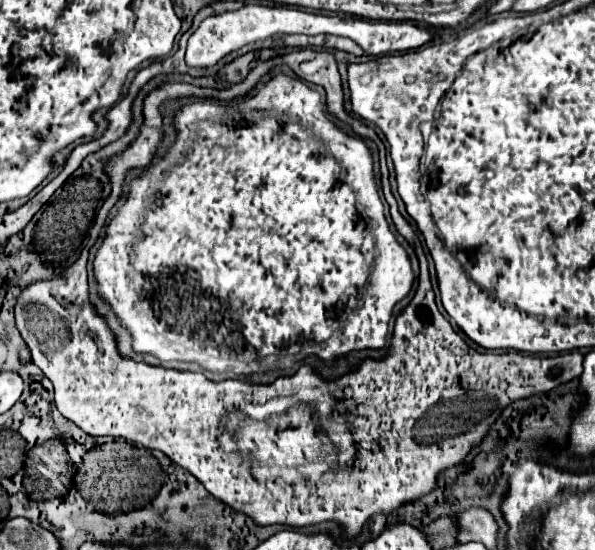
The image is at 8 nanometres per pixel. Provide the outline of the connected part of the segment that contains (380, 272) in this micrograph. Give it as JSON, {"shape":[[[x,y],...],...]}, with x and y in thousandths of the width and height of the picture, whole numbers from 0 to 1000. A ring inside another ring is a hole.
{"shape":[[[477,135],[457,142],[440,164],[434,164],[424,178],[413,178],[410,185],[400,182],[373,193],[355,180],[333,180],[313,191],[313,196],[296,200],[289,209],[297,245],[294,264],[272,293],[247,302],[242,315],[222,335],[215,364],[185,400],[178,415],[178,436],[158,473],[168,535],[182,542],[195,571],[218,596],[225,611],[225,636],[259,644],[269,658],[303,651],[313,658],[329,658],[356,676],[393,673],[397,684],[424,684],[427,676],[450,673],[457,662],[479,669],[481,675],[489,671],[496,658],[524,644],[563,669],[560,656],[568,651],[582,653],[588,636],[645,633],[659,560],[686,535],[696,498],[682,455],[666,440],[645,396],[645,375],[629,338],[625,287],[615,262],[598,247],[582,247],[548,215],[548,200],[531,164],[514,156],[508,145],[484,142]],[[447,171],[457,171],[450,175],[450,185],[444,185]],[[308,265],[323,269],[309,276],[309,271],[304,271]]]}

